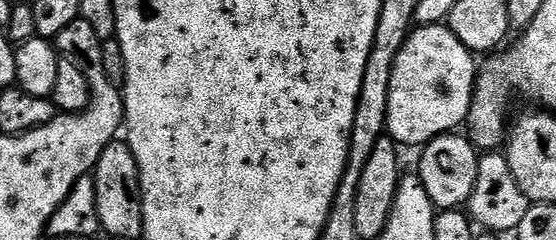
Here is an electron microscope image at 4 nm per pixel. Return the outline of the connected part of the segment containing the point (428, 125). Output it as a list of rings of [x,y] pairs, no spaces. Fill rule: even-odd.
[[[444,23],[414,27],[409,37],[405,39],[405,44],[397,56],[396,66],[393,68],[388,135],[401,146],[404,144],[424,146],[436,136],[456,133],[468,121],[469,111],[473,105],[473,89],[477,87],[479,75],[479,64],[473,60],[476,60],[474,53],[470,52],[469,47],[455,35],[452,28]]]

